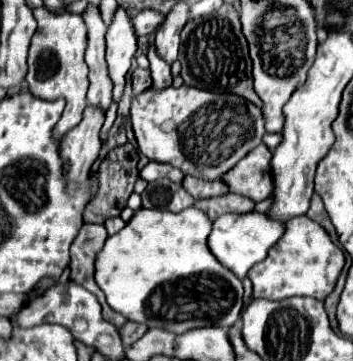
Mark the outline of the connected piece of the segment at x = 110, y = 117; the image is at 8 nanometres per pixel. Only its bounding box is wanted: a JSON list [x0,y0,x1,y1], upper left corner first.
[100,100,118,142]

